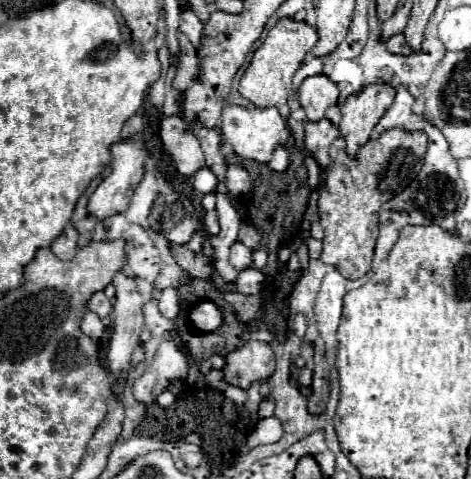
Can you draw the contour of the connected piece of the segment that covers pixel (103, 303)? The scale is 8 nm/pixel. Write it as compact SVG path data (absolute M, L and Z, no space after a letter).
M97 291L97 293L91 297L91 301L89 301L89 309L103 319L103 317L107 317L107 315L111 313L113 305L111 305L111 301L105 297L103 291Z

